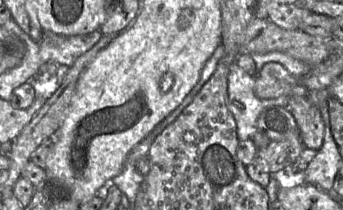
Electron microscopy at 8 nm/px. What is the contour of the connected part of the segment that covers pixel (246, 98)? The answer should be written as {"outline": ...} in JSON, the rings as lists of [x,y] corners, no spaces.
{"outline":[[[234,62],[228,74],[228,109],[236,122],[238,141],[253,138],[258,131],[259,115],[272,107],[286,108],[289,95],[275,99],[259,99],[255,95],[255,76],[243,71]]]}

